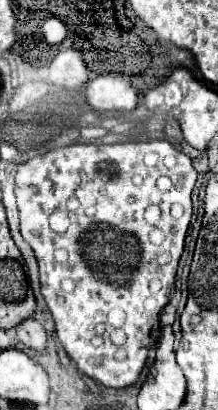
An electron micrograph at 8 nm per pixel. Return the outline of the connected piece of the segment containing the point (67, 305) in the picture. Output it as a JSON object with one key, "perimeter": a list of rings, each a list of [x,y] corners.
{"perimeter":[[[166,139],[158,141],[124,141],[124,143],[112,143],[112,145],[96,145],[96,143],[76,143],[62,149],[48,151],[44,155],[38,155],[24,165],[20,165],[16,173],[16,199],[20,209],[20,231],[24,241],[32,247],[38,267],[40,267],[40,289],[46,299],[46,305],[50,309],[50,315],[54,317],[56,325],[56,337],[60,339],[62,347],[66,349],[68,357],[78,365],[78,369],[90,377],[102,383],[108,389],[124,389],[132,383],[136,383],[146,357],[148,347],[152,345],[152,337],[160,335],[160,311],[170,301],[174,293],[174,277],[178,269],[178,261],[184,249],[184,237],[190,225],[192,217],[192,189],[196,183],[196,171],[192,167],[192,161],[186,153],[174,149]]]}

